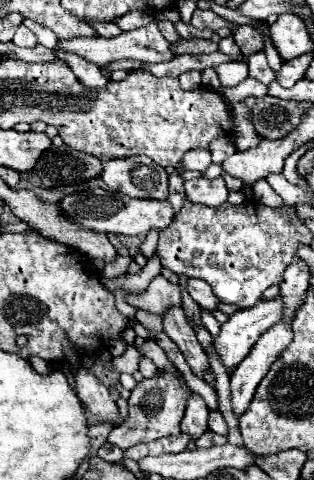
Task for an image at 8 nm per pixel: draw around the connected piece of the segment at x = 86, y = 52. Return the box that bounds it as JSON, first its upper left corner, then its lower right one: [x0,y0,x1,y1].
[54,20,172,66]

